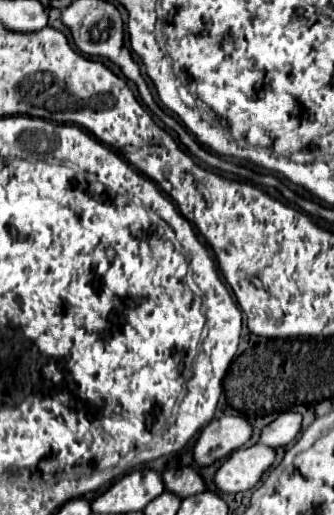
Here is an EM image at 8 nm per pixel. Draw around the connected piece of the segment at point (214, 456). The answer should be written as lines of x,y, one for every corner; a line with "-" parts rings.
225,414
203,428
195,444
195,462
199,466
209,466
241,448
251,436
253,424
249,418
243,414

